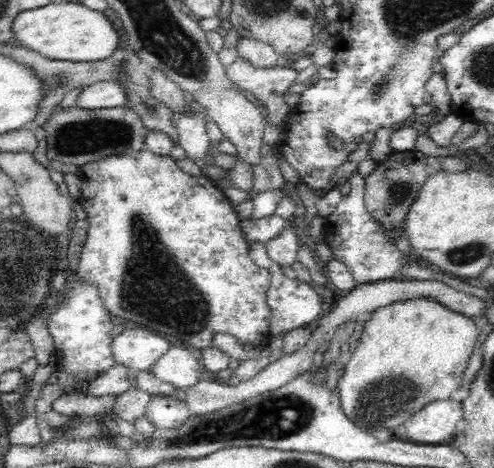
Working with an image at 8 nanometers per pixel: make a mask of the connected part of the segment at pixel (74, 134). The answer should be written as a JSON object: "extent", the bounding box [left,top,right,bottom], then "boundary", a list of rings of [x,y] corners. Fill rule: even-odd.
{"extent":[40,104,149,168],"boundary":[[[58,104],[40,129],[44,131],[47,159],[51,162],[72,163],[80,168],[85,163],[107,155],[132,155],[137,152],[144,145],[149,132],[143,125],[136,114],[125,106],[88,110],[77,106],[64,108]]]}

